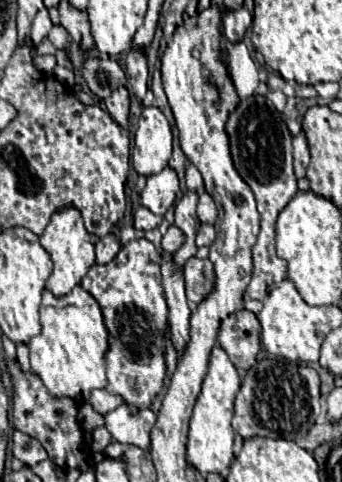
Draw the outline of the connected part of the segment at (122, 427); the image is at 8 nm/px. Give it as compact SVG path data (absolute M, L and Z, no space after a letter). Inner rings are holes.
M118 406L116 410L108 412L104 418L106 418L106 428L116 442L134 444L140 446L142 450L150 448L150 430L156 424L156 414L150 408L134 412L134 408Z

